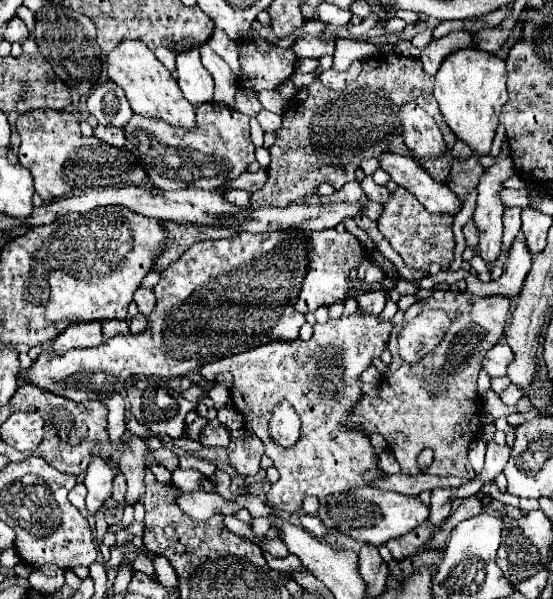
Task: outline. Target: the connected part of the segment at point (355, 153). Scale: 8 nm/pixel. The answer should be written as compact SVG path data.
M396 52L376 54L364 60L360 76L342 92L324 88L316 78L312 86L298 90L286 104L282 128L276 132L276 142L270 148L272 162L268 166L268 180L262 190L252 194L250 206L284 208L316 194L316 188L322 182L328 182L338 190L342 184L354 180L354 172L362 158L378 158L382 152L412 156L408 148L404 148L398 124L398 108L406 102L424 106L452 148L456 136L450 132L448 124L444 124L436 100L426 96L432 86L434 78L424 72L418 58L406 58Z

